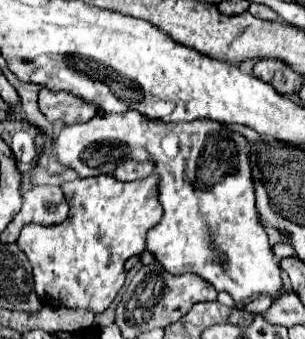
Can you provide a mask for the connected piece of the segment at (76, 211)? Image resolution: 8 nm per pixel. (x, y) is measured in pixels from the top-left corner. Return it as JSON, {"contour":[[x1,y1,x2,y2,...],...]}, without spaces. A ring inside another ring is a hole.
{"contour":[[158,173,148,175,146,179,122,183,114,175,98,177,78,177,74,181,62,181,64,197,70,203,70,217,60,225,36,225,28,223,22,227,20,239,16,241,20,251,28,257,32,265,36,295,42,303,52,307,70,307,70,309,88,309,102,313,118,295,124,285,126,271,124,263,128,257,140,255,146,249,146,233,162,219,162,205,158,201]]}

